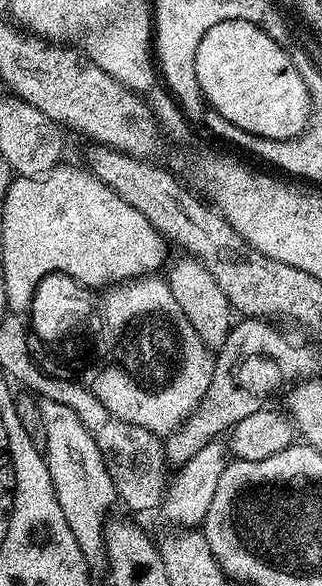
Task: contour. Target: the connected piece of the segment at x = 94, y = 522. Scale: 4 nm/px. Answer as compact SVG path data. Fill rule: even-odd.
M44 400L40 405L40 413L48 439L46 459L58 506L62 506L62 514L66 514L66 523L70 525L86 562L93 569L103 569L106 564L108 511L112 503L115 505L118 500L112 476L108 473L106 462L90 430L78 422L78 414L74 414L70 406L60 406L58 402Z

